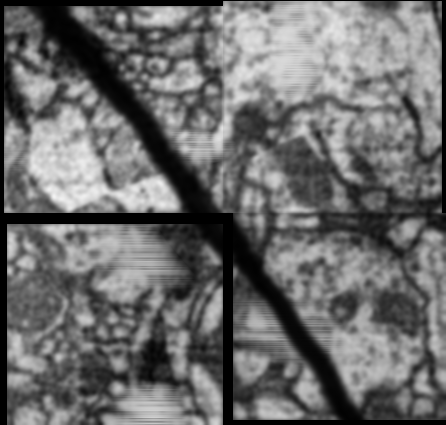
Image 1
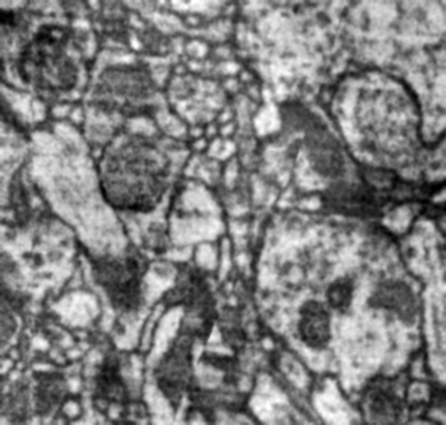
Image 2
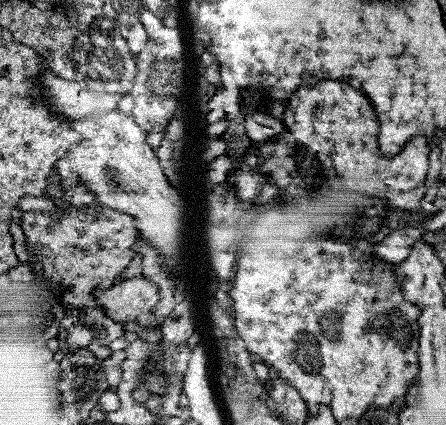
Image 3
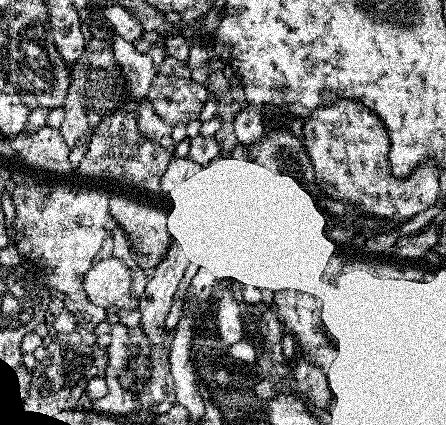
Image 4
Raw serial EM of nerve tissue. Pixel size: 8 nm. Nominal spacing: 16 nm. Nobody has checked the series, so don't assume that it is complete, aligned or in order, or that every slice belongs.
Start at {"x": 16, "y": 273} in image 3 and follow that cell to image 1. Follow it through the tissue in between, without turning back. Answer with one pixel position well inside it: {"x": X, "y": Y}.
{"x": 28, "y": 263}

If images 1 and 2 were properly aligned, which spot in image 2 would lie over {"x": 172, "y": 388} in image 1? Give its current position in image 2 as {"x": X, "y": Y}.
{"x": 128, "y": 407}

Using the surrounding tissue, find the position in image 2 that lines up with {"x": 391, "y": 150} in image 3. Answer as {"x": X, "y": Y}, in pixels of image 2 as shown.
{"x": 431, "y": 142}

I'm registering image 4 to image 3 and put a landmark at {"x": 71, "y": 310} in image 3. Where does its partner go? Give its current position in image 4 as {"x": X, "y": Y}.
{"x": 57, "y": 294}

